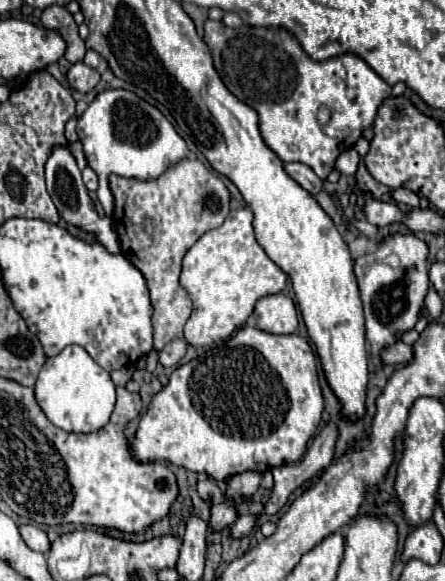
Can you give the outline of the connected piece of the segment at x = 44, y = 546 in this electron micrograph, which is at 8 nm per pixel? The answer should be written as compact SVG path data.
M27 524L27 526L21 526L19 532L21 532L21 538L25 540L25 544L27 544L31 550L45 554L45 552L51 548L51 542L49 542L45 530L41 530L39 526Z

